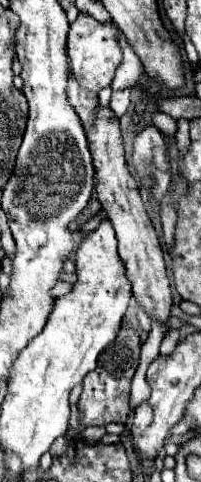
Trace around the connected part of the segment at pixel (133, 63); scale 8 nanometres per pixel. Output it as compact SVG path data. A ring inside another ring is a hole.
M121 39L121 49L123 49L123 61L110 85L112 90L133 89L141 83L141 77L143 77L143 65L139 57L133 51L129 51L129 45L125 39Z

